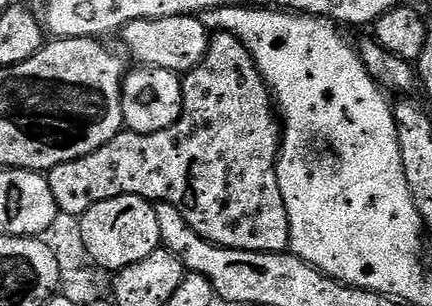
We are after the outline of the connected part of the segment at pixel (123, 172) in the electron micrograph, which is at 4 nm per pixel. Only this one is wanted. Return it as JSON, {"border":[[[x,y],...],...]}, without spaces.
{"border":[[[226,31],[216,32],[209,40],[209,49],[201,64],[182,78],[181,88],[183,89],[183,109],[179,121],[175,121],[175,125],[150,135],[140,135],[128,129],[122,130],[121,134],[116,135],[111,141],[107,141],[107,145],[95,149],[95,153],[87,153],[87,157],[79,157],[75,161],[63,161],[63,165],[55,165],[55,169],[48,171],[47,178],[51,194],[55,197],[59,211],[79,217],[83,213],[87,213],[87,209],[91,209],[91,205],[99,205],[99,201],[111,201],[111,197],[134,195],[157,203],[175,205],[175,209],[179,209],[179,213],[183,213],[183,217],[191,225],[191,229],[195,229],[195,233],[199,233],[199,237],[211,241],[216,247],[250,251],[251,253],[271,253],[272,255],[288,252],[289,218],[287,209],[283,205],[283,193],[279,189],[279,177],[277,176],[277,156],[281,154],[283,127],[279,122],[279,115],[275,110],[275,100],[269,86],[265,84],[265,78],[261,76],[257,63],[243,45],[243,41]]]}

